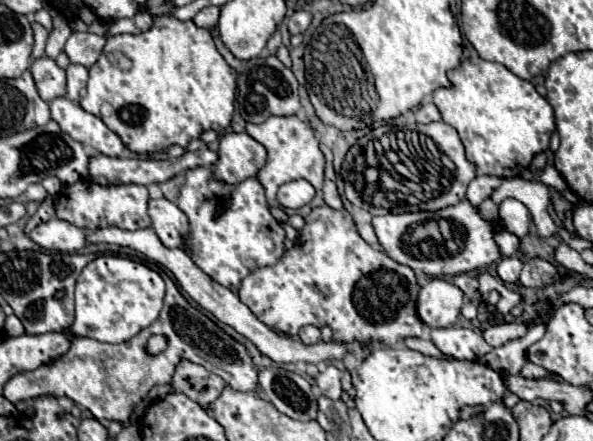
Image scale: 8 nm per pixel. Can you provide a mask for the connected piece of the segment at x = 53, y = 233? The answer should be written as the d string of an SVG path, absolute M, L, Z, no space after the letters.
M50 219L32 231L32 241L50 251L80 251L86 243L86 229L74 227L62 219Z

